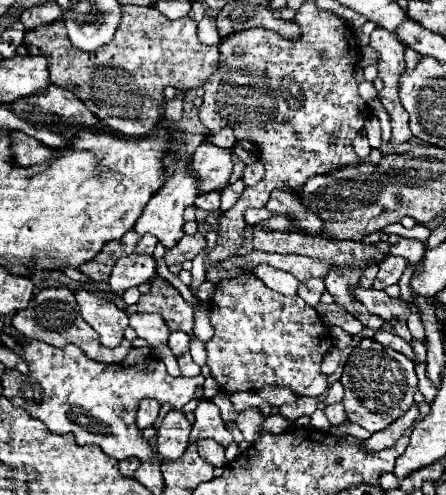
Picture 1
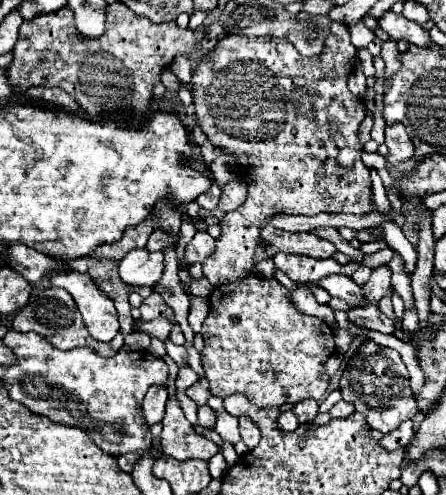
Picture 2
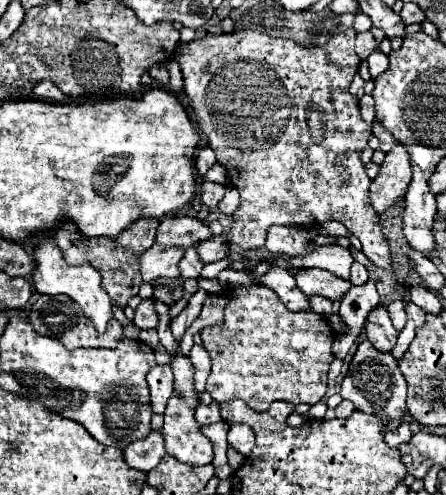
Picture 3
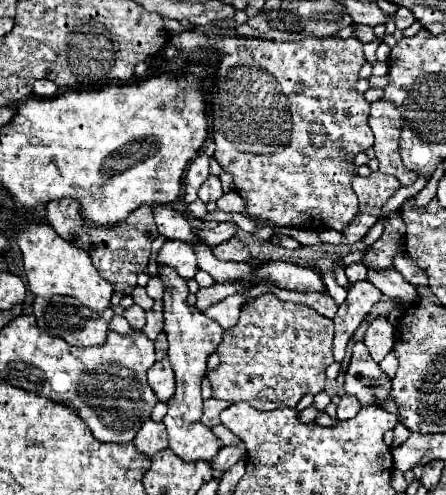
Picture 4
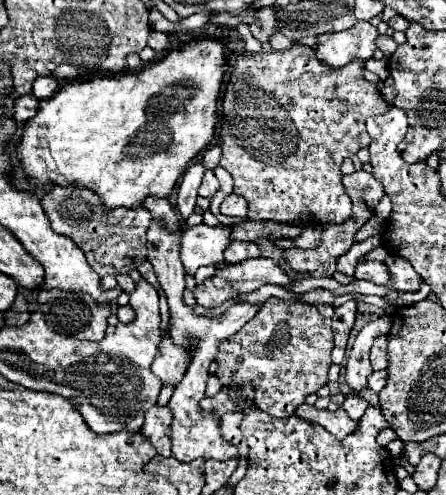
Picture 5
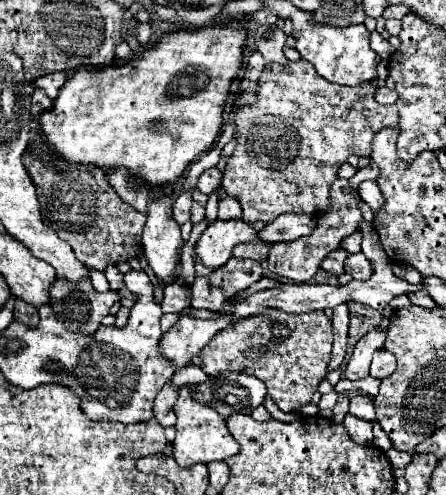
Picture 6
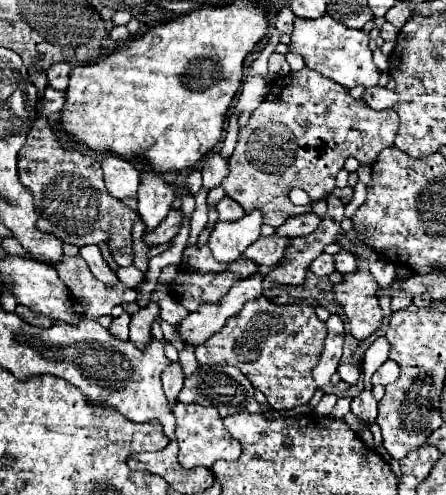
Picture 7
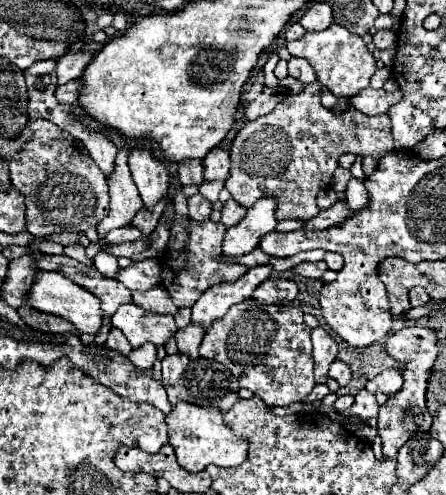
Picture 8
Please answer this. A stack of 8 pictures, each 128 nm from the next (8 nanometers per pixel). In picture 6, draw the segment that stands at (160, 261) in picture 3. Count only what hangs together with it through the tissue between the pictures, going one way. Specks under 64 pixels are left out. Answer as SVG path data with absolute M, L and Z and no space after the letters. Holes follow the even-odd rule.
M216 220L194 244L194 254L204 266L216 270L228 262L232 248L240 242L258 242L256 230L250 224L244 220Z

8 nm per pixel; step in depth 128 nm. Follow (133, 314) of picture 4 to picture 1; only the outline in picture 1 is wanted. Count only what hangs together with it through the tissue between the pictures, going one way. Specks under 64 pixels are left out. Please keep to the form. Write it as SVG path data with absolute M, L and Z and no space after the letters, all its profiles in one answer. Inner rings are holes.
M156 276L152 280L150 292L142 294L138 300L138 312L156 312L164 318L170 330L182 330L192 334L194 328L194 308L182 298L182 294L164 278Z

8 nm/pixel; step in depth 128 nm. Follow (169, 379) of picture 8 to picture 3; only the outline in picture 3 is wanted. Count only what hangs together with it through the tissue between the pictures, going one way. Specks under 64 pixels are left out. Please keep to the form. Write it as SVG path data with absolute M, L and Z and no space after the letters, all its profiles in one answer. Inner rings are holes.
M150 432L148 438L130 444L124 450L124 462L142 472L150 472L156 464L160 464L166 454L163 435L160 432Z

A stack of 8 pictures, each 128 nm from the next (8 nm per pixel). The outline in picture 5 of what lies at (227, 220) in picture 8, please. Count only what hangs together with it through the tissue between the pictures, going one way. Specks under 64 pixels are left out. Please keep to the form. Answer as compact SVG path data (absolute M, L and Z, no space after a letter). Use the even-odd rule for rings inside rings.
M230 194L222 206L220 206L220 212L226 214L226 216L234 216L234 218L242 218L242 220L248 220L248 206L246 206L246 200L238 194Z

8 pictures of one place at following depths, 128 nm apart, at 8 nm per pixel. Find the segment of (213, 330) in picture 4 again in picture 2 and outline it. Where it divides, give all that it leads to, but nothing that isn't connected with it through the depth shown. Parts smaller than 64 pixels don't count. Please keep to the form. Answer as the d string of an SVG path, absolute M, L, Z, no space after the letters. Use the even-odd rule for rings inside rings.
M172 396L166 404L166 416L162 420L162 434L160 434L160 448L166 456L172 456L176 460L180 458L200 458L200 460L210 460L216 452L218 446L204 438L198 436L194 426L186 420L180 402Z

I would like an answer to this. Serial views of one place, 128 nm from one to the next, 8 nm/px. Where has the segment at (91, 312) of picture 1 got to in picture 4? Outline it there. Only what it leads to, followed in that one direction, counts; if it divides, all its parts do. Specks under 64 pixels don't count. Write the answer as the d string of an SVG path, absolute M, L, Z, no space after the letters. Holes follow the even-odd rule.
M30 224L16 230L16 240L22 250L24 260L24 272L28 278L28 286L34 296L52 298L58 294L72 296L78 302L82 302L86 308L92 308L94 312L104 312L110 306L110 296L114 294L112 286L102 280L98 270L94 268L88 252L68 244L64 238L60 238L52 226L48 224Z

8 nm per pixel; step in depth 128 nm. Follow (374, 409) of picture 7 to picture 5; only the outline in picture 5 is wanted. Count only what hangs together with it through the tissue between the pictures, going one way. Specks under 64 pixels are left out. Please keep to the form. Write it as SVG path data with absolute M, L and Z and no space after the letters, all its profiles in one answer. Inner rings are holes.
M348 394L346 400L344 400L344 404L342 404L342 408L344 408L344 412L346 412L352 420L360 420L360 416L364 414L364 410L368 408L368 402L366 402L364 398L356 396L356 394Z

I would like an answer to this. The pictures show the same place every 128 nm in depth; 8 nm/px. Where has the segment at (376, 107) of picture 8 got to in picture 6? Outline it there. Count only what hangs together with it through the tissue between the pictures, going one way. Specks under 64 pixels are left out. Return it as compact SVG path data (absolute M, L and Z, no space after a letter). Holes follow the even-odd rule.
M382 86L382 88L376 90L376 100L378 100L380 104L394 104L394 102L398 100L398 92Z

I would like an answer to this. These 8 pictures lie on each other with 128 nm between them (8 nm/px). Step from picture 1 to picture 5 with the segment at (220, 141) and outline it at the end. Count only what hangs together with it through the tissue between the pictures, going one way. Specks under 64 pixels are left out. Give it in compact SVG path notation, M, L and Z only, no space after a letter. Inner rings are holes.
M196 162L192 164L184 178L182 178L182 184L178 188L178 200L176 200L176 206L178 206L178 212L186 218L194 212L196 208L196 196L198 196L198 186L202 182L202 176L204 176L206 168L202 166L202 162Z

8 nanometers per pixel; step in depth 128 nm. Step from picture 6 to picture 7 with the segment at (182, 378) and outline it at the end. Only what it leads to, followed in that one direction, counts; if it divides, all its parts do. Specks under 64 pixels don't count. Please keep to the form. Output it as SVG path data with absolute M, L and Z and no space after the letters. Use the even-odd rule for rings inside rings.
M186 346L182 352L180 352L180 366L182 366L182 374L188 378L192 376L192 372L196 372L198 368L198 362L194 358L194 348L192 346Z

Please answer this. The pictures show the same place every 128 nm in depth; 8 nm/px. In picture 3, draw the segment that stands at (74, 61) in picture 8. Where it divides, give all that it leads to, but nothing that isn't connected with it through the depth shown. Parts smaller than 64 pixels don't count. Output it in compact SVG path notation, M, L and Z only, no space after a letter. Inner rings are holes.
M42 80L34 86L34 94L38 98L44 98L44 100L50 100L50 102L60 102L62 100L62 94L60 90L50 82L50 80Z

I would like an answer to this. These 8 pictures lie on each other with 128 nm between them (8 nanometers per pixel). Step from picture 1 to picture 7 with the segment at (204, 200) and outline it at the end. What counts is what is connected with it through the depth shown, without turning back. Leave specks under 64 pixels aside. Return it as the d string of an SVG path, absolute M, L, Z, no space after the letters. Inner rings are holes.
M214 154L208 160L204 160L202 178L204 178L204 188L206 190L220 186L220 182L224 180L226 174L228 174L228 162L224 158L220 158L220 154Z

